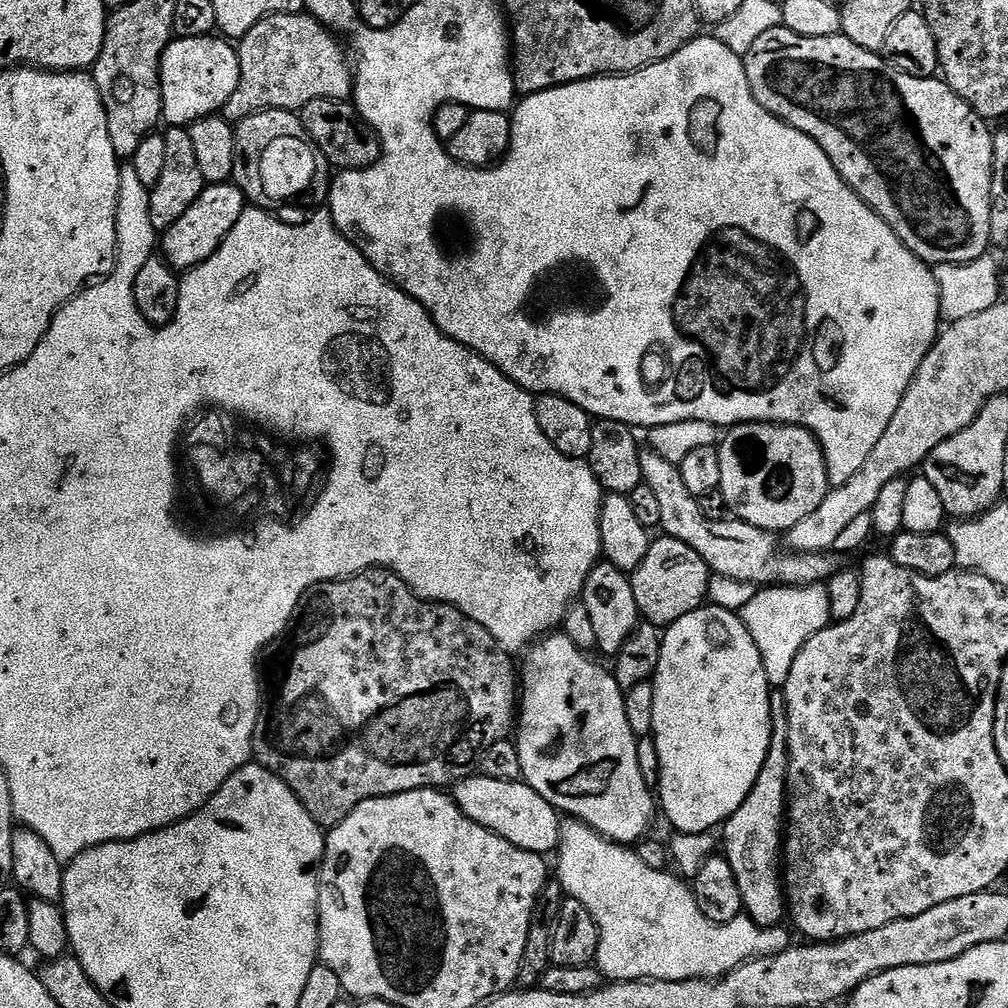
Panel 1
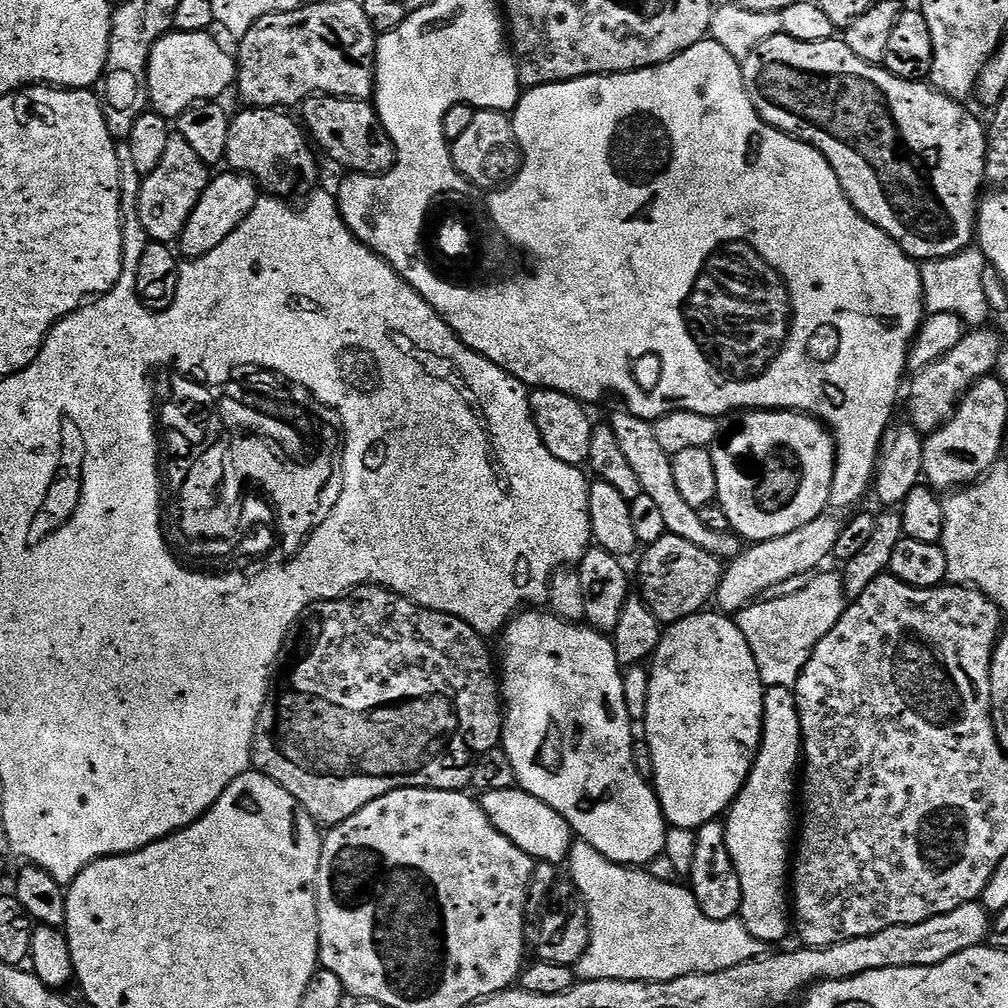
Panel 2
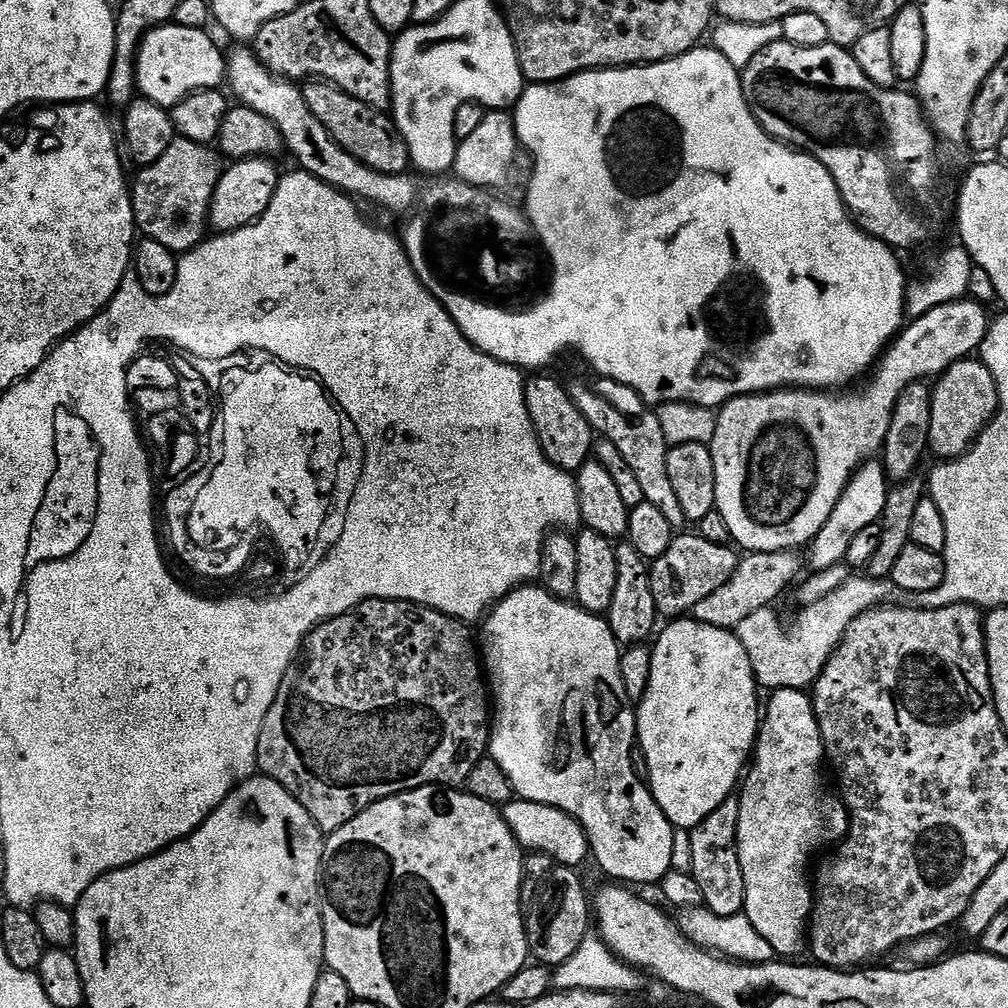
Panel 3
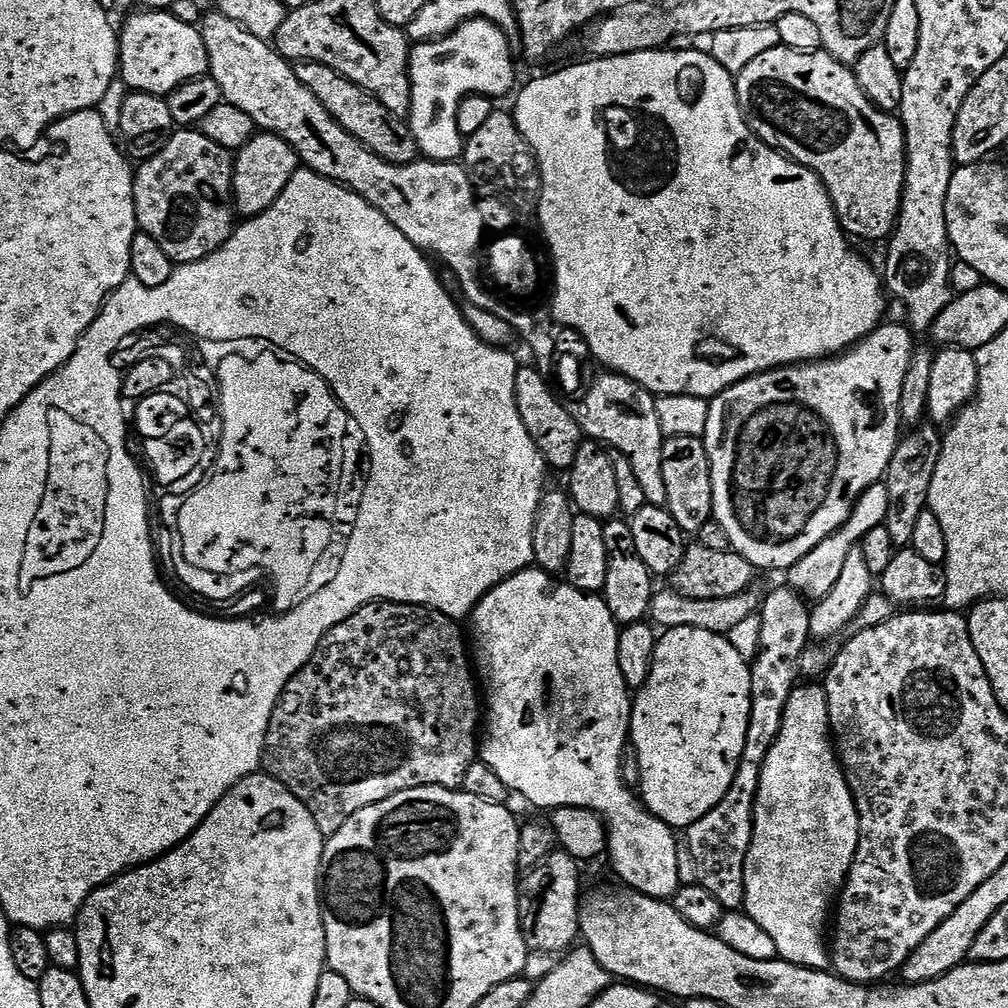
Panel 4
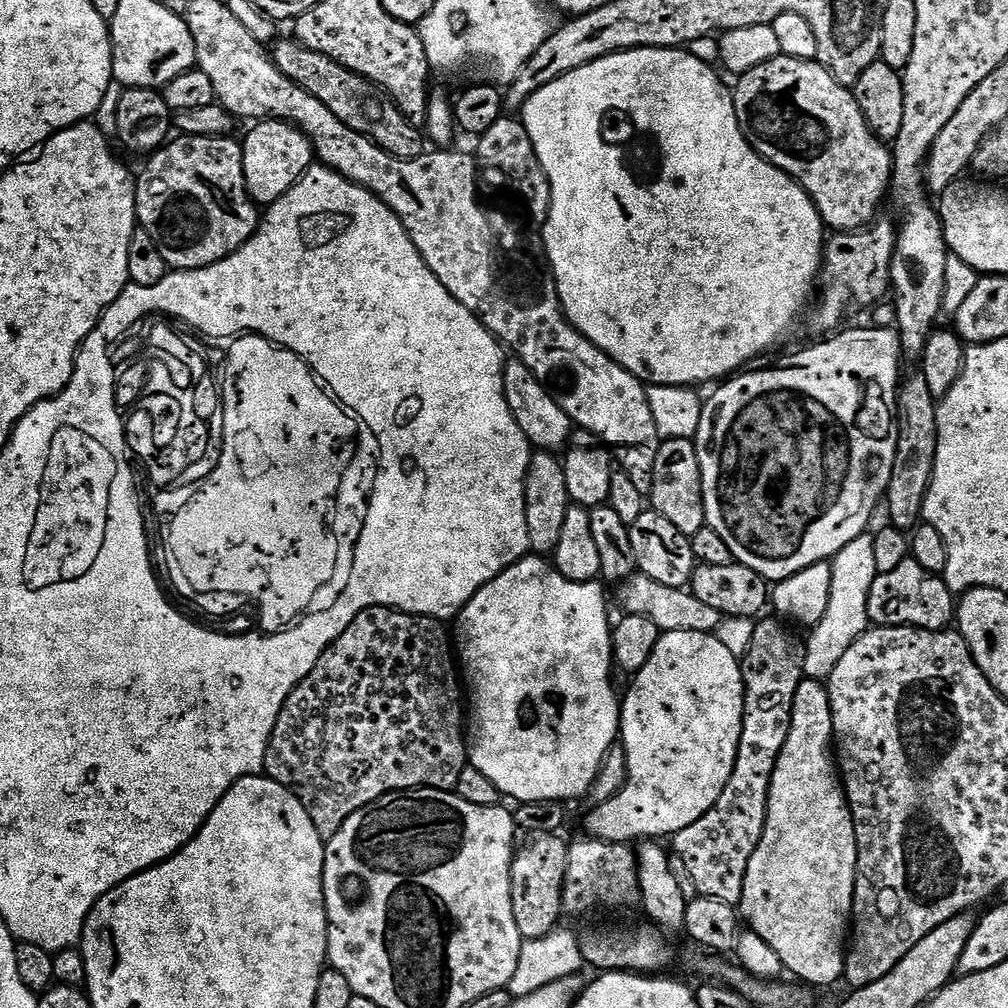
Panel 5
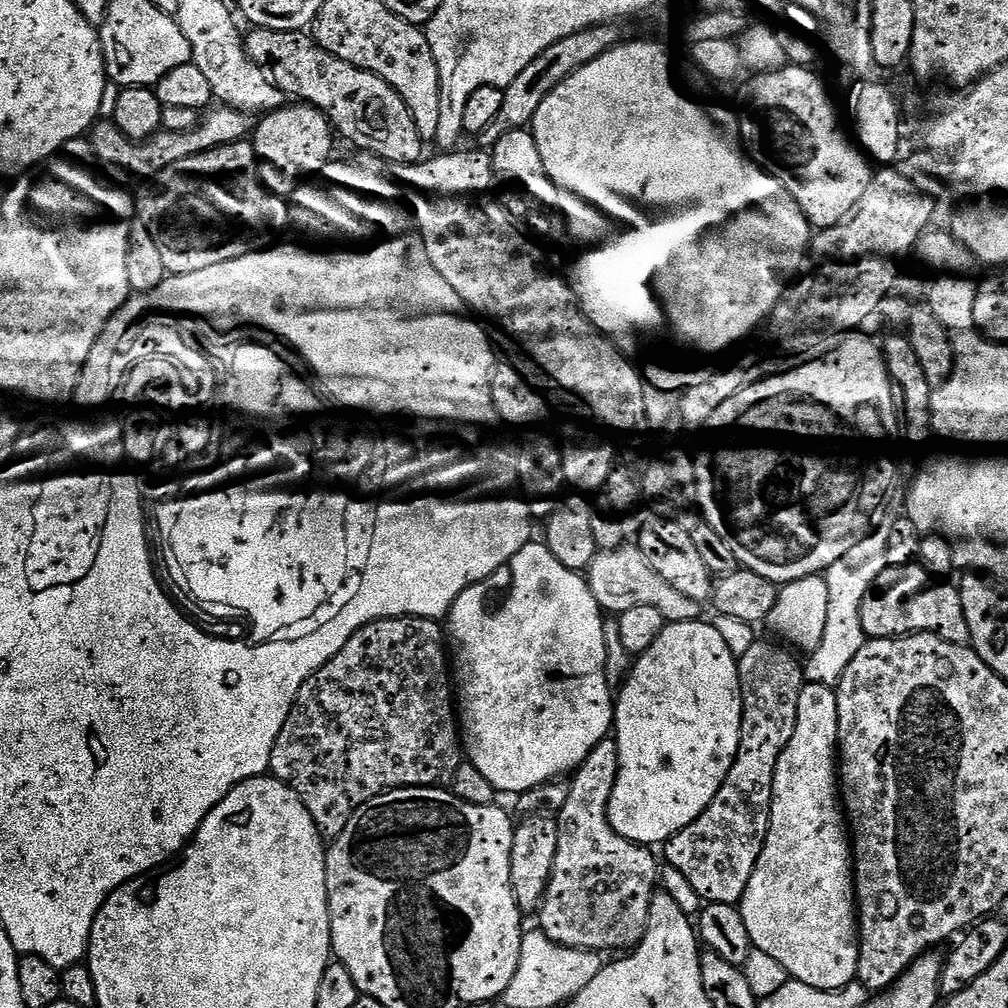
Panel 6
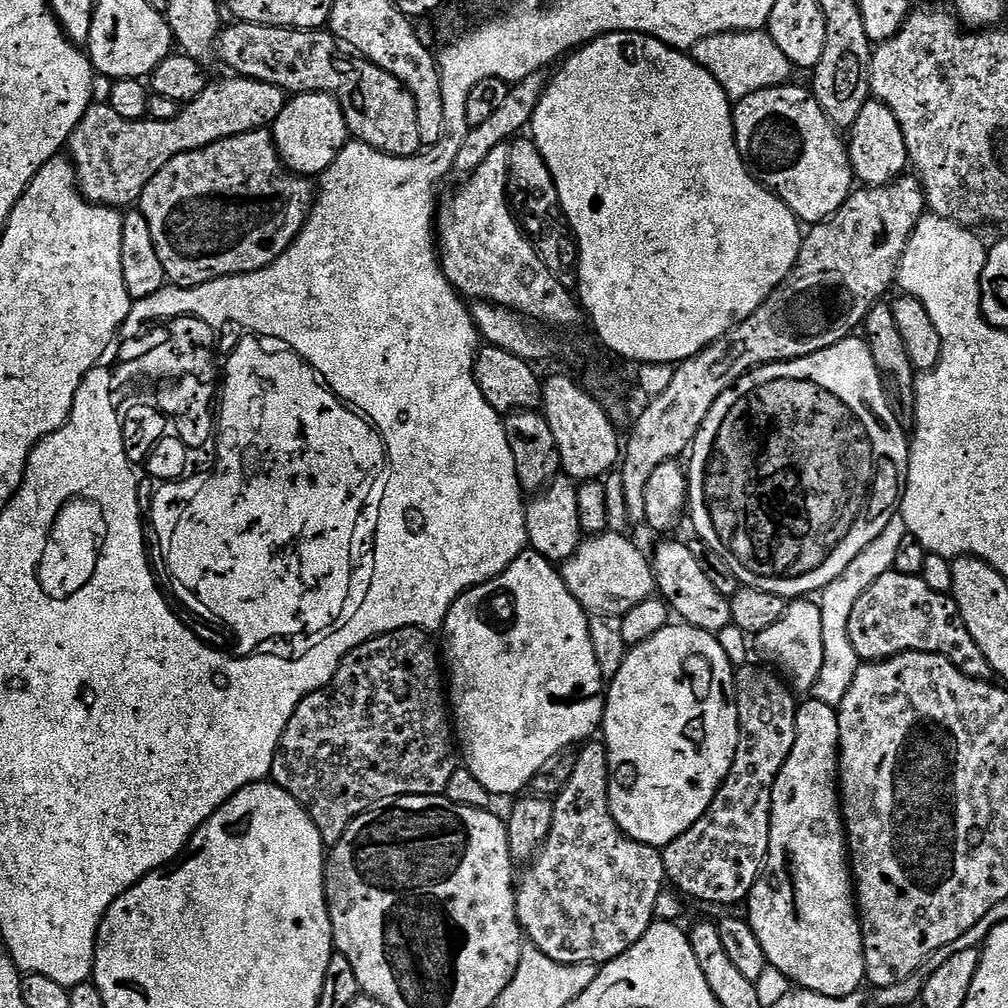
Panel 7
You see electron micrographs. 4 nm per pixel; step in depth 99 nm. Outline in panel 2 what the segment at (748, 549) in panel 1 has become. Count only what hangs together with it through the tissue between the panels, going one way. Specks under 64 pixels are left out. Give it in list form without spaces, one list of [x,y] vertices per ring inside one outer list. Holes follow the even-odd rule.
[[[620,410],[616,417],[611,417],[610,423],[614,434],[618,434],[618,442],[621,443],[623,452],[626,453],[630,467],[636,471],[641,493],[649,496],[657,504],[669,533],[678,538],[686,538],[686,542],[694,542],[694,546],[702,546],[702,550],[714,554],[724,562],[731,562],[735,556],[739,556],[742,551],[741,537],[731,531],[718,534],[715,530],[706,530],[699,511],[694,506],[689,506],[682,499],[682,494],[678,494],[678,486],[674,486],[672,458],[666,454],[666,450],[662,450],[652,424],[627,410]]]

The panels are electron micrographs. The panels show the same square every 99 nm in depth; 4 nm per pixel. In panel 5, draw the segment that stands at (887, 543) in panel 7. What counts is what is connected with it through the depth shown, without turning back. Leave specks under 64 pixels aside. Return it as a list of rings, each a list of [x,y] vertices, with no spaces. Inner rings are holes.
[[[871,531],[862,533],[850,546],[842,546],[842,550],[830,561],[832,565],[832,581],[830,582],[830,606],[826,606],[826,614],[822,614],[822,622],[811,629],[806,639],[804,650],[804,675],[809,680],[827,681],[829,674],[838,666],[838,658],[854,646],[859,636],[868,631],[868,599],[870,586],[874,586],[878,575],[874,566],[874,535]]]

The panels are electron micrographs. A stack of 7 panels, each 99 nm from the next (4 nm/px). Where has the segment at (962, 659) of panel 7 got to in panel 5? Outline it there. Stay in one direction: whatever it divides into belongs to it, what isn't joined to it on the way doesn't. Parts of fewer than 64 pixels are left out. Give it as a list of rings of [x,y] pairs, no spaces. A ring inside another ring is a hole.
[[[909,558],[890,570],[890,574],[877,575],[874,586],[870,586],[868,618],[877,628],[925,628],[942,632],[953,623],[957,607],[957,597],[946,586],[943,575],[918,566],[916,560]]]

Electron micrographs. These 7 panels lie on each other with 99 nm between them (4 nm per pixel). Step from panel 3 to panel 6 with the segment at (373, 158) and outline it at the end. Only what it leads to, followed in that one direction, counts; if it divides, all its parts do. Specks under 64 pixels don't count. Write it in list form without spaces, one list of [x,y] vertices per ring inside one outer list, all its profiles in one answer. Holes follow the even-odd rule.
[[[253,27],[252,33],[244,36],[244,48],[248,52],[248,57],[254,61],[257,66],[264,71],[266,78],[274,86],[278,86],[278,90],[282,90],[285,97],[291,98],[296,102],[311,104],[313,108],[317,108],[319,112],[324,113],[331,122],[333,129],[337,133],[340,132],[353,144],[356,148],[365,148],[368,152],[373,152],[376,156],[381,156],[384,160],[392,160],[393,165],[397,164],[415,164],[425,155],[424,148],[426,142],[418,134],[418,126],[414,126],[414,118],[410,114],[410,110],[406,106],[406,102],[402,102],[402,98],[389,86],[382,78],[378,78],[378,74],[370,74],[370,70],[362,70],[358,66],[350,66],[350,62],[342,62],[342,58],[334,58],[334,54],[330,54],[330,50],[322,50],[322,46],[318,46],[318,42],[307,31],[295,32],[294,30],[270,30],[269,28]]]

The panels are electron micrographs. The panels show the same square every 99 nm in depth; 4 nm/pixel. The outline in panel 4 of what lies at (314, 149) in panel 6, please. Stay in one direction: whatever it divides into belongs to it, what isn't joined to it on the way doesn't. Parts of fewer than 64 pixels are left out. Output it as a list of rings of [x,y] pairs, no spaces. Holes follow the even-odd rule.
[[[261,131],[253,136],[246,146],[235,153],[232,165],[232,203],[241,217],[251,218],[265,212],[286,190],[286,182],[296,172],[298,161],[296,151],[272,132]]]

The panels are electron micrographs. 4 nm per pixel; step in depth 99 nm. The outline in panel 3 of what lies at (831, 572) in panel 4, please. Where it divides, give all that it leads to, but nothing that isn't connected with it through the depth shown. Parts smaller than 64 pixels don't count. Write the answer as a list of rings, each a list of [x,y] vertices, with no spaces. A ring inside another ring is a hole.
[[[873,458],[857,468],[850,478],[842,498],[838,498],[838,506],[834,506],[834,514],[830,514],[830,518],[826,518],[826,526],[822,526],[822,530],[818,530],[812,543],[807,545],[806,564],[807,567],[809,564],[812,572],[821,572],[827,568],[833,568],[835,564],[844,564],[844,555],[851,540],[864,527],[877,523],[883,517],[889,487],[888,475],[885,474],[883,463],[879,459]]]

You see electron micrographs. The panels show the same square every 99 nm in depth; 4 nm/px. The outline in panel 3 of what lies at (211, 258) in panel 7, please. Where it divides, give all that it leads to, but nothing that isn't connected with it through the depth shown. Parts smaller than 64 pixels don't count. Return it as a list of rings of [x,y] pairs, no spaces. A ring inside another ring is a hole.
[[[174,139],[158,162],[145,164],[130,184],[132,209],[137,229],[147,239],[162,242],[166,250],[183,254],[206,239],[214,190],[220,181],[222,156],[215,147],[189,140]]]

